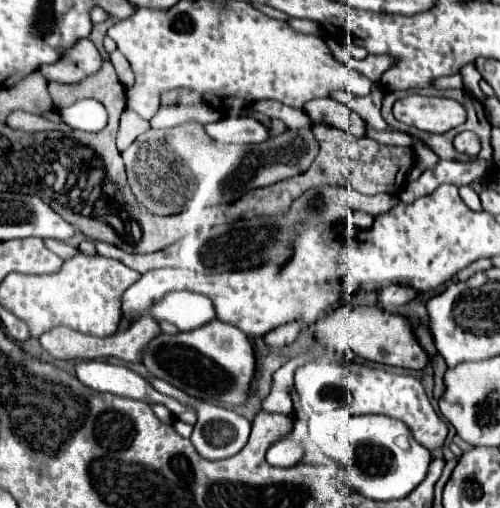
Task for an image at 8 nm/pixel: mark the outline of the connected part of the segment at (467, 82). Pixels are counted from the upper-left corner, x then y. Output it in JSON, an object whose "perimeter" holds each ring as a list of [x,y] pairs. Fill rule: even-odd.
{"perimeter":[[[468,63],[468,65],[464,65],[464,67],[460,69],[460,75],[462,75],[464,89],[466,89],[468,93],[472,93],[472,95],[477,98],[477,100],[484,101],[484,95],[482,95],[480,87],[478,87],[478,81],[480,81],[482,77],[478,75],[478,71],[476,71],[474,63]]]}

